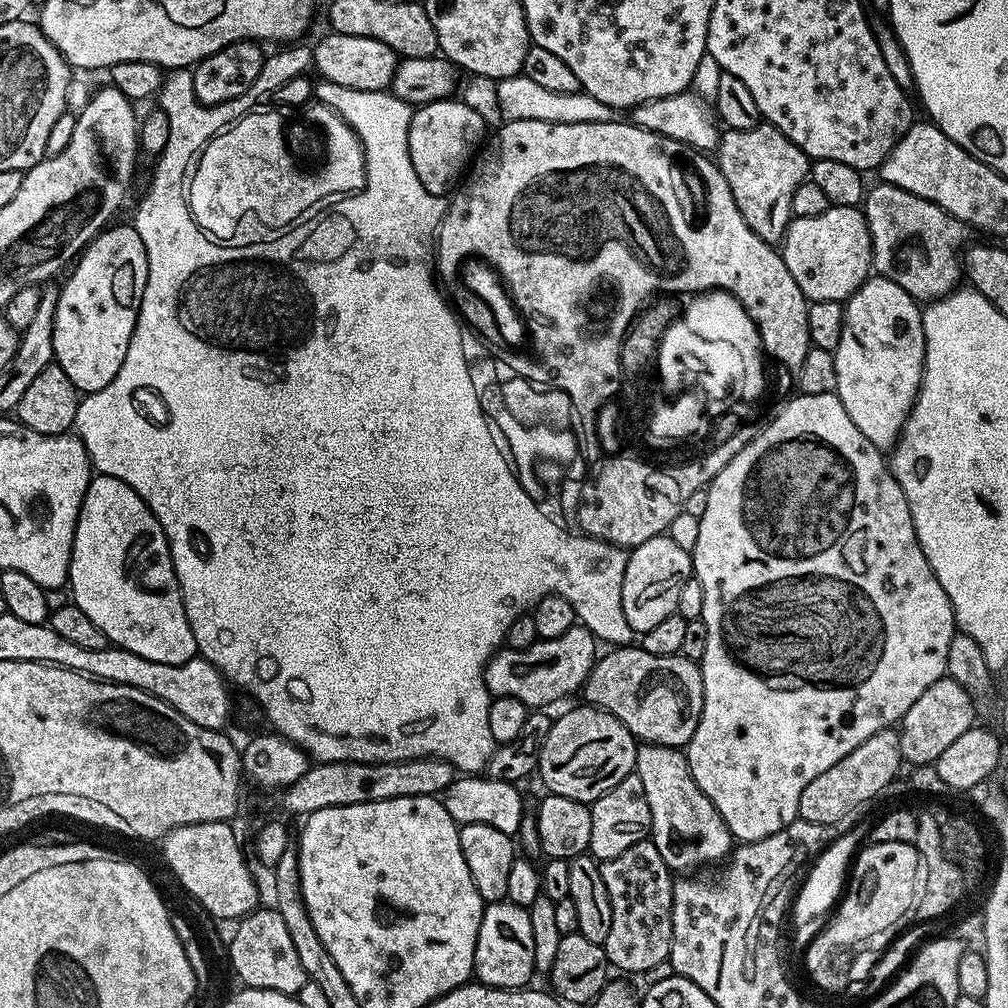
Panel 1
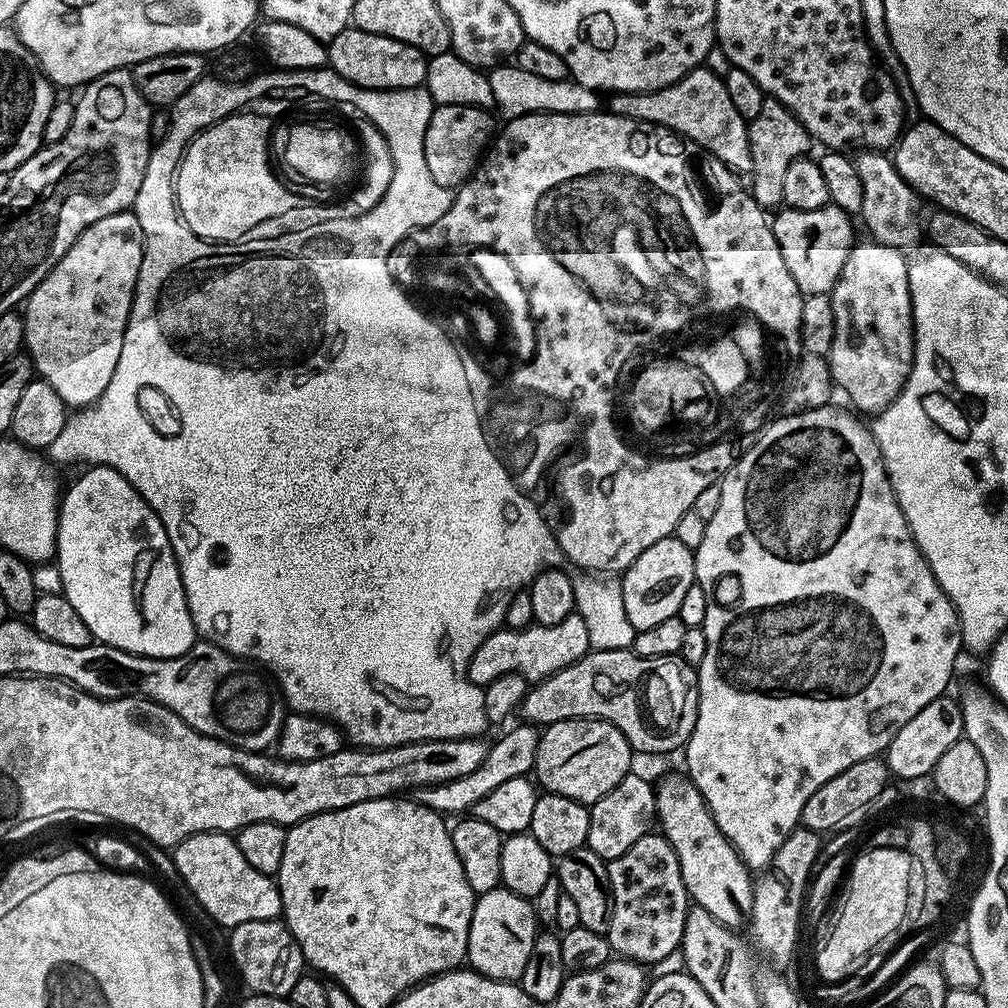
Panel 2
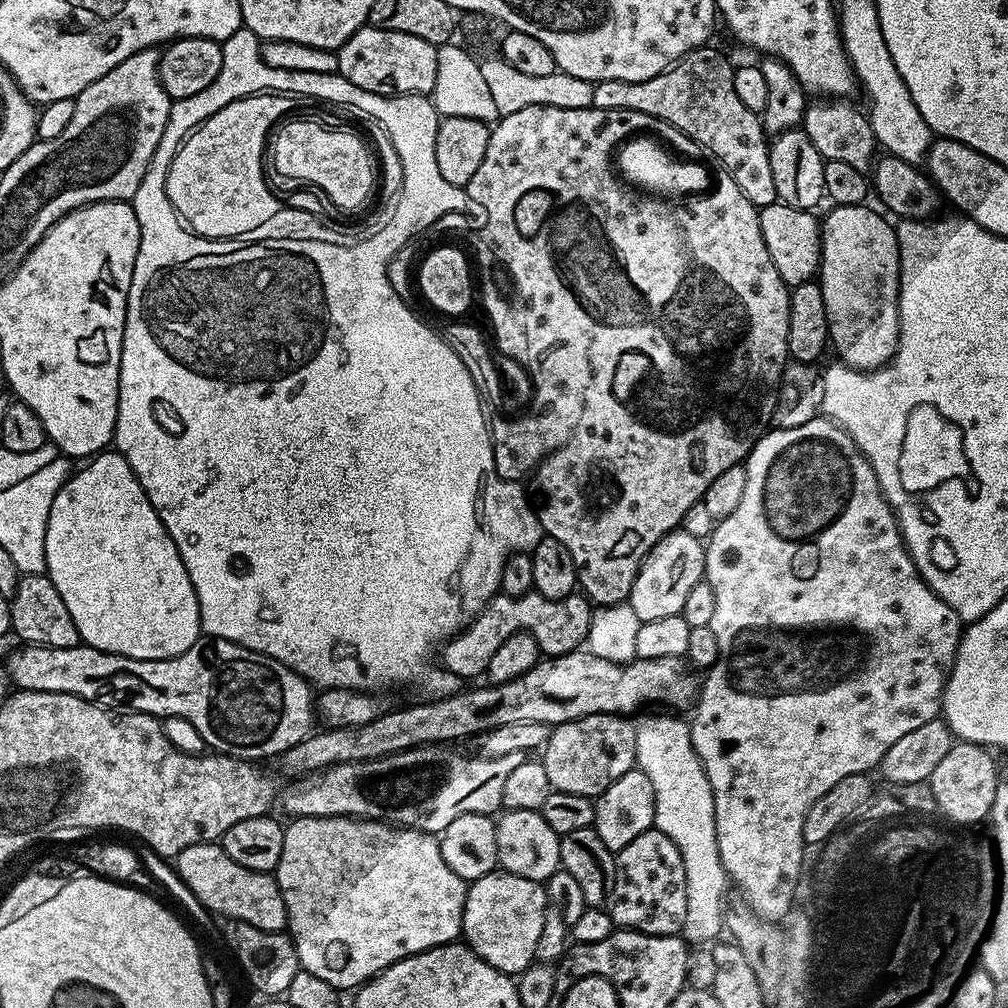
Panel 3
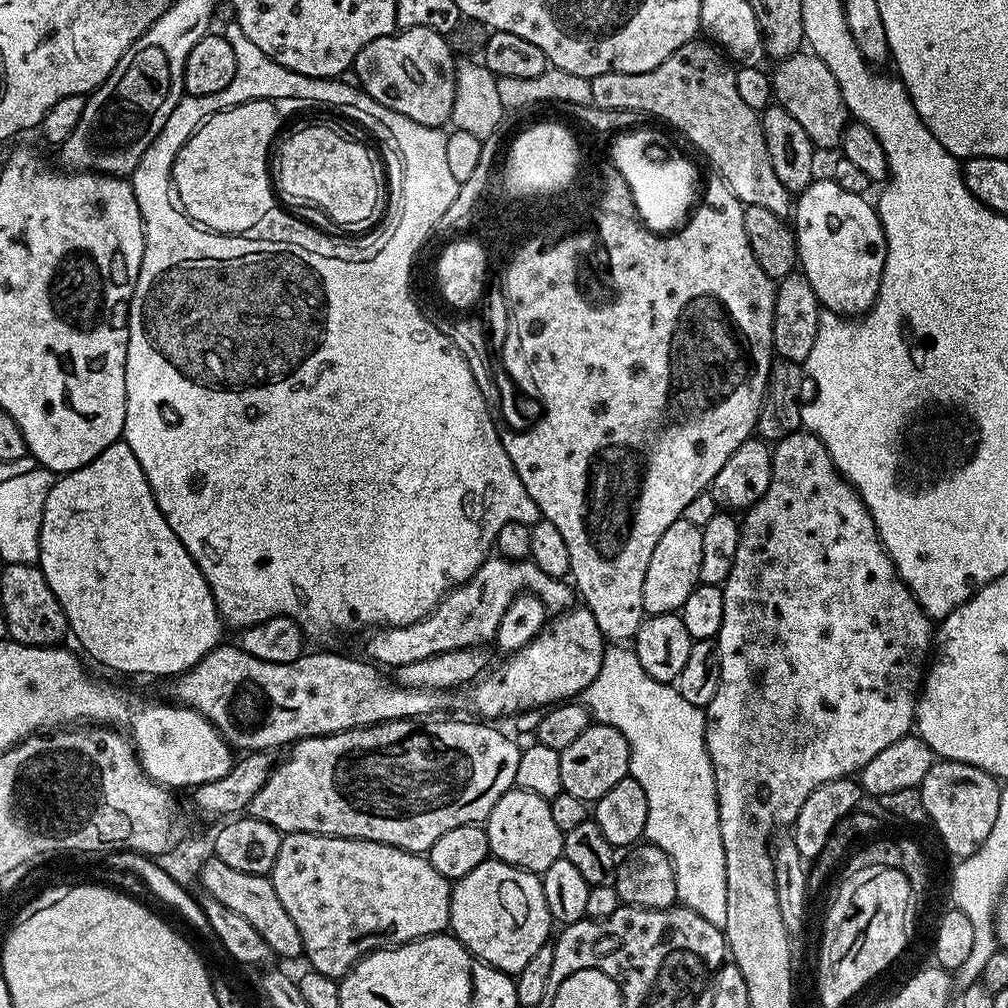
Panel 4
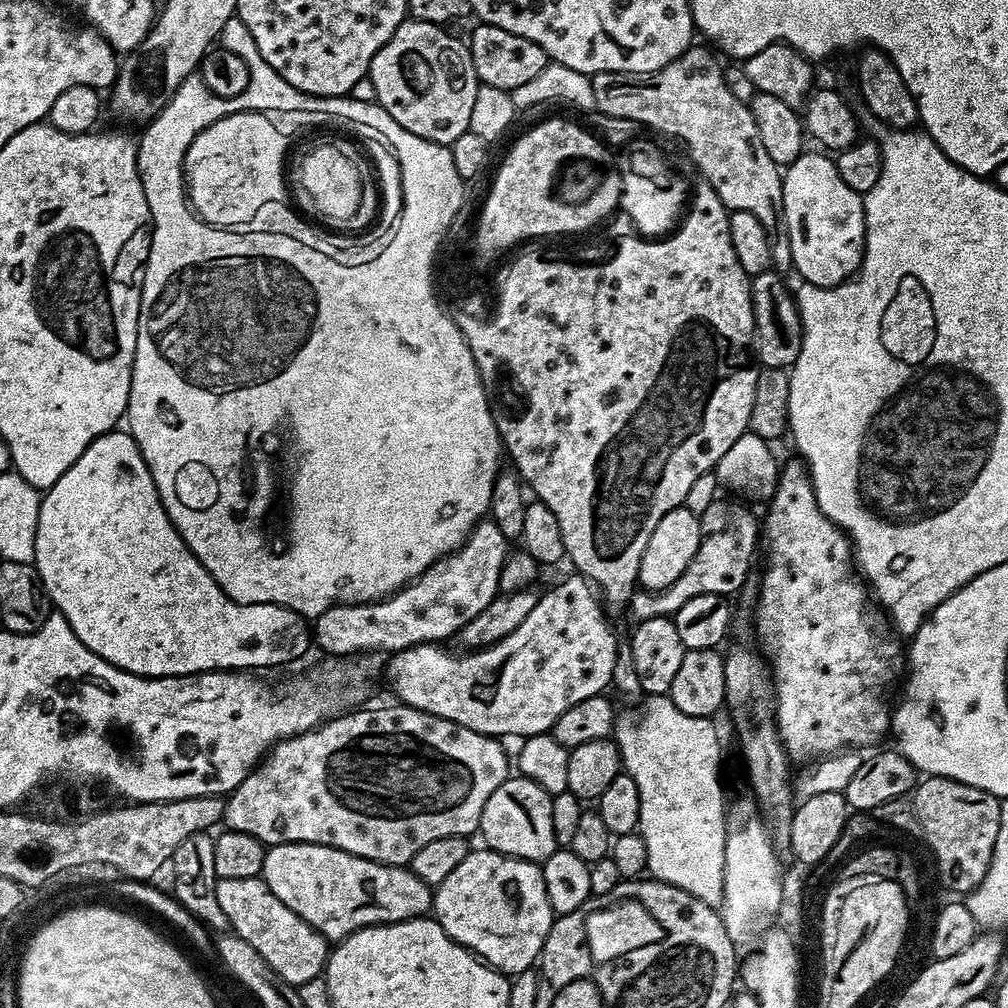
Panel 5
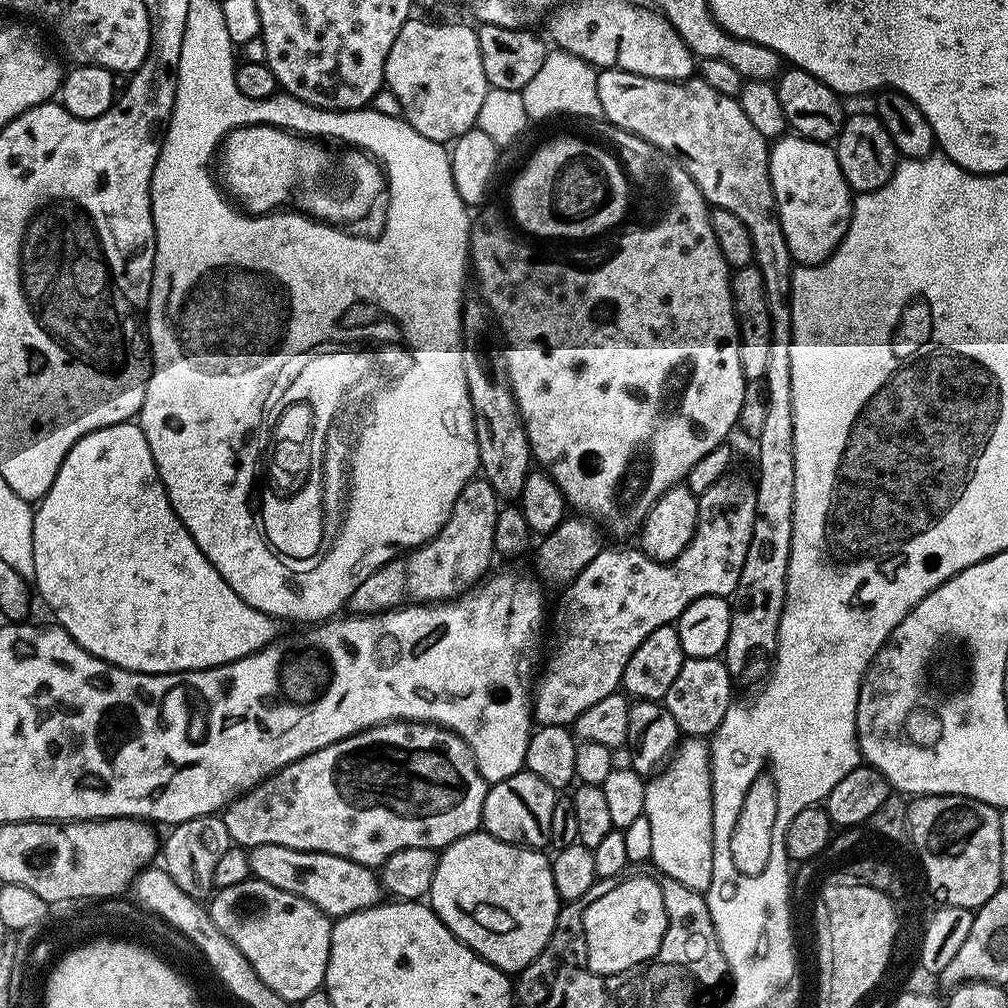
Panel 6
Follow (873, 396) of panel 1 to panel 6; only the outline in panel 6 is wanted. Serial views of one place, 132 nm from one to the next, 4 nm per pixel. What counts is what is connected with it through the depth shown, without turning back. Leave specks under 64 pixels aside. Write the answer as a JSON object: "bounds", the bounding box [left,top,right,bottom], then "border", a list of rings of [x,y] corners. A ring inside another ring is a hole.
{"bounds":[768,134,854,265],"border":[[[785,134],[771,145],[768,154],[768,173],[776,199],[778,218],[782,222],[782,234],[797,265],[821,264],[842,242],[852,217],[854,193],[842,178],[842,166],[838,166],[835,147],[822,140],[807,140],[805,136]]]}

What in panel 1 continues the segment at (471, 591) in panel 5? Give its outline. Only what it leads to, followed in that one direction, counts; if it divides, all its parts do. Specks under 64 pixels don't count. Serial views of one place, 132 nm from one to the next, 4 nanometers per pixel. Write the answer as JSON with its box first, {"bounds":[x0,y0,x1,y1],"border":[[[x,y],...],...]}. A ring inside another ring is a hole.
{"bounds":[484,626,598,710],"border":[[[577,626],[558,638],[537,639],[522,650],[505,647],[497,651],[484,667],[484,681],[493,697],[518,698],[530,710],[544,710],[583,689],[590,670],[598,659],[598,641],[589,628]]]}

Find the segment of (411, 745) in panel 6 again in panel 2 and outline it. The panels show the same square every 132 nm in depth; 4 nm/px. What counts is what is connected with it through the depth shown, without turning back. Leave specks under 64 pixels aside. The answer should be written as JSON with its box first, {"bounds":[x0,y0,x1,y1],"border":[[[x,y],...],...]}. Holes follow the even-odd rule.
{"bounds":[419,722,540,814],"border":[[[520,722],[517,728],[510,729],[497,744],[493,743],[489,747],[482,766],[478,766],[478,770],[474,770],[474,774],[466,774],[466,778],[458,778],[454,782],[446,782],[433,788],[419,789],[419,803],[425,804],[426,807],[441,814],[467,813],[478,802],[478,798],[486,798],[486,794],[490,794],[490,790],[502,786],[502,782],[510,782],[510,778],[528,776],[536,766],[539,741],[540,732],[533,725]]]}

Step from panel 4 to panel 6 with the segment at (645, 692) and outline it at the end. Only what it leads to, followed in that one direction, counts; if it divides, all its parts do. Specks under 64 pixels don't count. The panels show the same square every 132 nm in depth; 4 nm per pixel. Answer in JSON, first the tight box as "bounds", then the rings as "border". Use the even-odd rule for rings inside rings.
{"bounds":[644,738,714,893],"border":[[[688,738],[677,747],[659,772],[646,783],[644,815],[650,822],[651,863],[662,874],[682,882],[690,890],[707,893],[714,866],[714,806],[712,805],[712,754],[709,745],[700,738]]]}

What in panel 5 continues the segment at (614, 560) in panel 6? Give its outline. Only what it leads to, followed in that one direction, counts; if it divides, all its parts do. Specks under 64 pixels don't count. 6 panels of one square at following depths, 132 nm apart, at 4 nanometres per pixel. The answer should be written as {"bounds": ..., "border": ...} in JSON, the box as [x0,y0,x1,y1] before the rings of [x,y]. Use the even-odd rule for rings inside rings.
{"bounds":[388,498,762,738],"border":[[[717,498],[706,506],[700,518],[700,545],[698,554],[694,554],[694,562],[686,566],[682,578],[661,592],[637,591],[630,601],[633,621],[639,622],[655,616],[671,617],[690,598],[698,598],[698,594],[714,594],[725,598],[739,593],[749,583],[748,571],[752,568],[752,555],[758,552],[758,541],[762,536],[762,528],[758,516],[751,512],[747,503],[736,498]],[[572,574],[569,580],[554,585],[537,599],[534,610],[530,610],[526,622],[522,622],[514,634],[506,634],[502,642],[489,648],[468,650],[463,653],[465,656],[459,656],[456,652],[447,652],[444,649],[447,647],[439,643],[415,644],[413,648],[395,653],[388,664],[388,680],[396,691],[395,699],[407,708],[446,718],[483,736],[527,738],[551,733],[554,722],[558,722],[558,717],[570,710],[570,706],[601,695],[604,687],[613,683],[618,645],[616,632],[603,607],[593,585],[583,576]]]}

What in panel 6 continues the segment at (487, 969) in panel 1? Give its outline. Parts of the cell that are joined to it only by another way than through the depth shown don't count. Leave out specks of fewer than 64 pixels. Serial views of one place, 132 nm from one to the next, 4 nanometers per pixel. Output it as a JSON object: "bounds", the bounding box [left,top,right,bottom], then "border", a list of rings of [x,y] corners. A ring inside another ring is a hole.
{"bounds":[427,830,562,974],"border":[[[477,830],[458,838],[442,849],[438,866],[434,870],[434,882],[427,899],[437,918],[485,962],[499,968],[505,974],[519,974],[523,968],[550,942],[550,934],[556,929],[562,901],[554,886],[552,861],[543,851],[519,848],[494,838],[489,832]]]}

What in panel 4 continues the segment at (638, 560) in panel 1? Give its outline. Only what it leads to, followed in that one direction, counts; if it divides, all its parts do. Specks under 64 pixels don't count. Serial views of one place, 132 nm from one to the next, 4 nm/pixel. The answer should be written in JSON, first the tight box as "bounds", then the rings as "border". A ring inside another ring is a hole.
{"bounds":[642,518,704,616],"border":[[[681,518],[666,529],[662,538],[658,538],[658,546],[654,546],[654,554],[650,554],[650,566],[646,566],[646,582],[642,582],[645,613],[654,616],[667,612],[679,613],[686,598],[690,598],[700,583],[703,533],[704,530],[694,526],[694,522],[686,522]]]}

